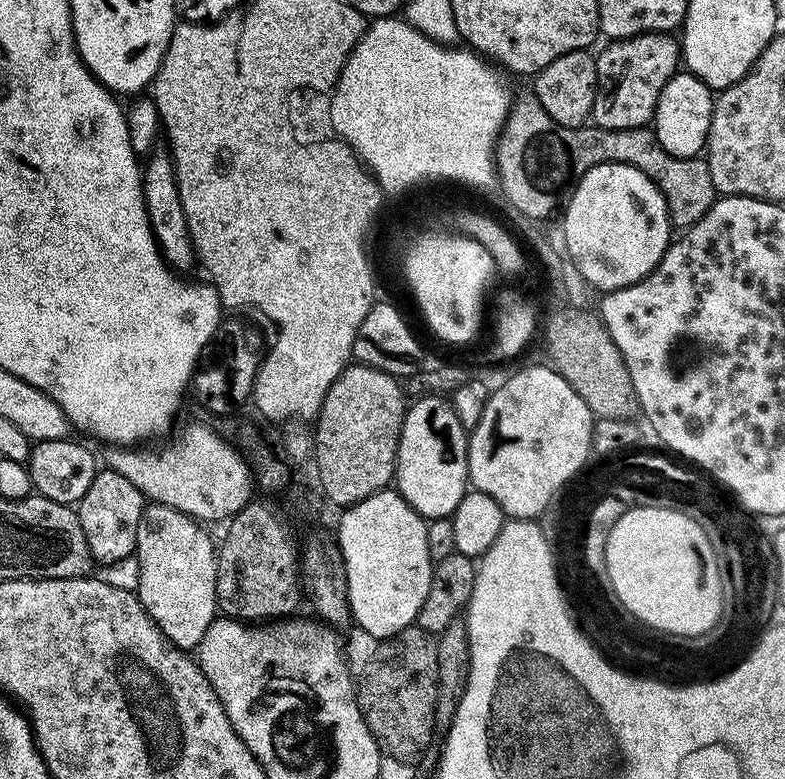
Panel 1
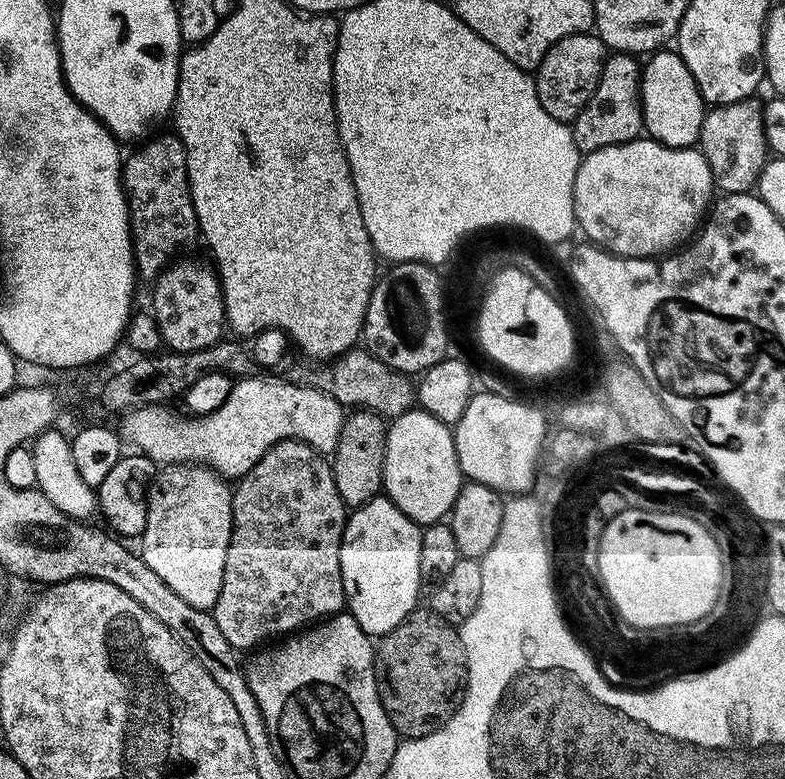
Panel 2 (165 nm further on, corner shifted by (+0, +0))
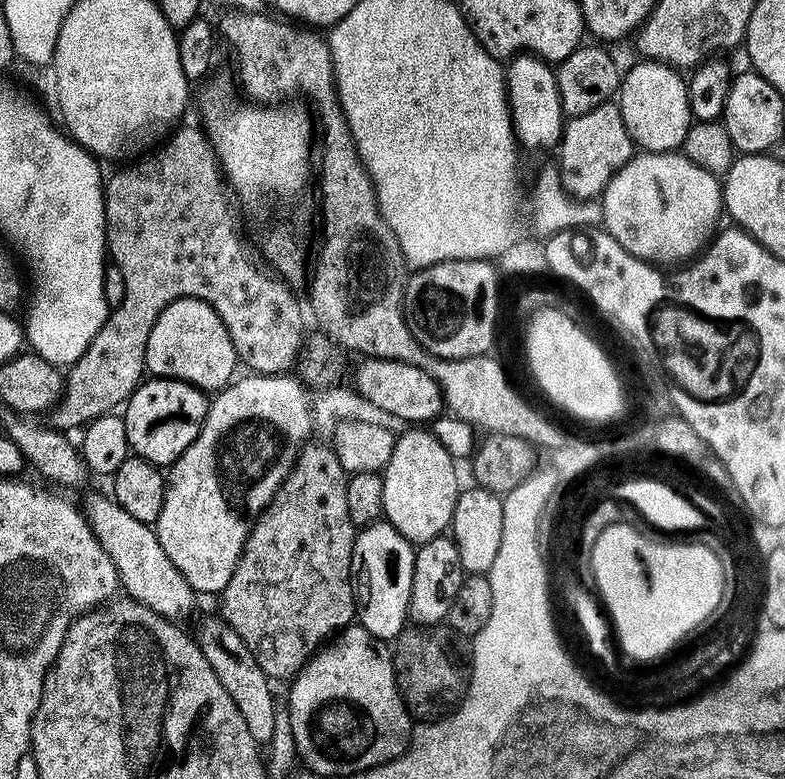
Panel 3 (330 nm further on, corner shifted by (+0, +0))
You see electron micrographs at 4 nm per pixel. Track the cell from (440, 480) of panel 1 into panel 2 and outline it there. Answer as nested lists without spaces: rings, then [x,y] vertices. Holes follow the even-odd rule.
[[[411,410],[387,426],[383,491],[416,524],[439,524],[451,513],[462,487],[453,429],[423,410]]]

